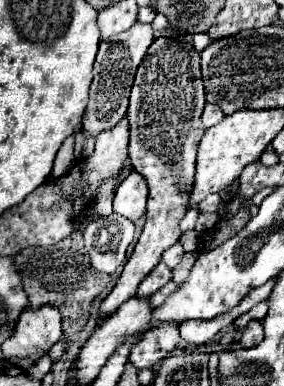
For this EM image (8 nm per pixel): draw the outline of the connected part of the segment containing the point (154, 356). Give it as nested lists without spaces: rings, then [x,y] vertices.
[[[162,322],[142,334],[130,352],[130,362],[140,368],[152,368],[180,344],[180,330],[174,322]]]

